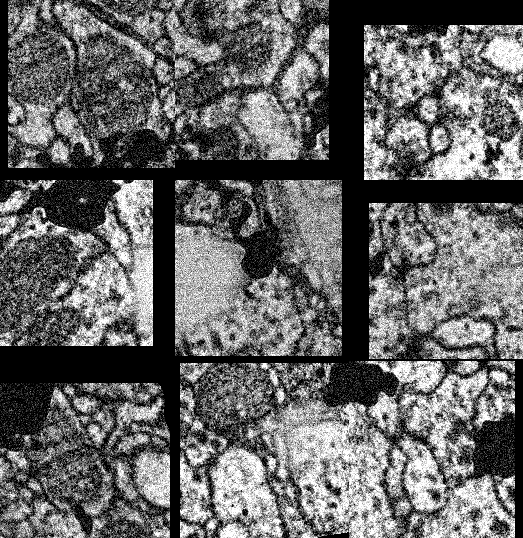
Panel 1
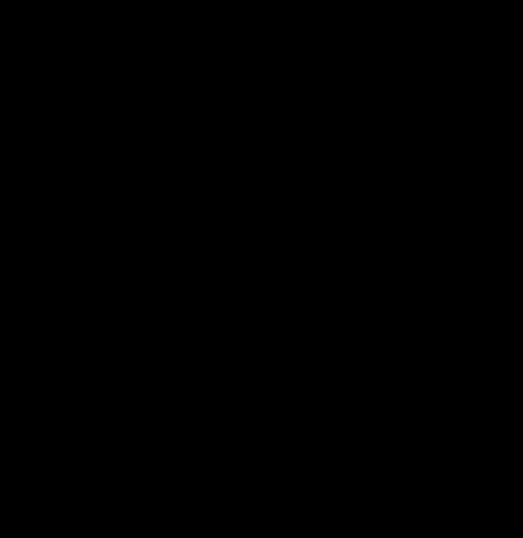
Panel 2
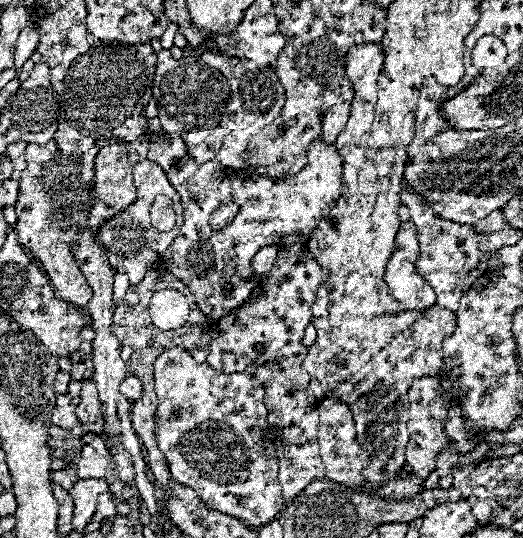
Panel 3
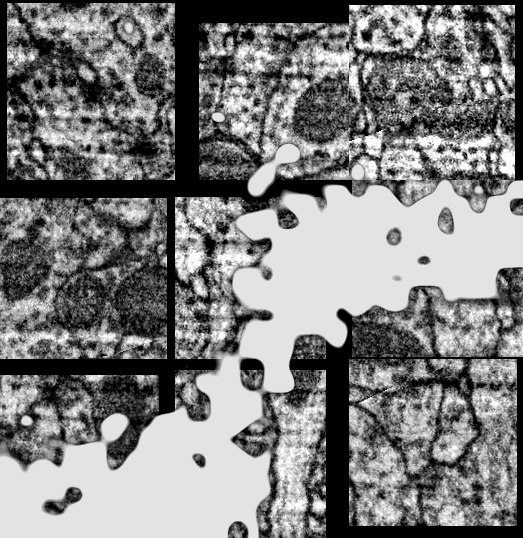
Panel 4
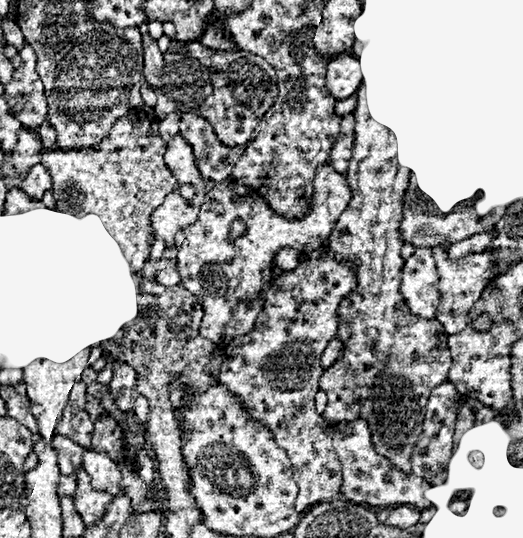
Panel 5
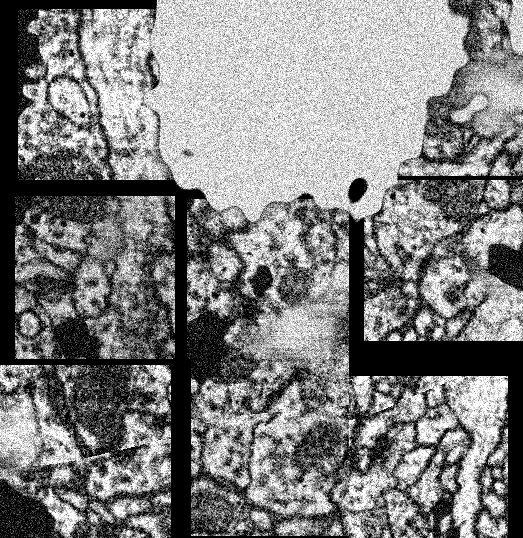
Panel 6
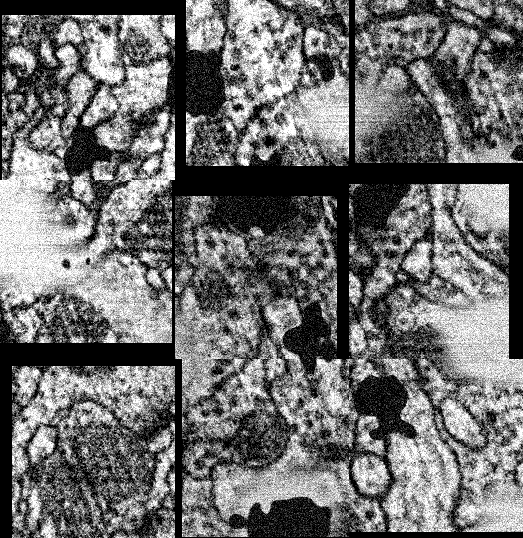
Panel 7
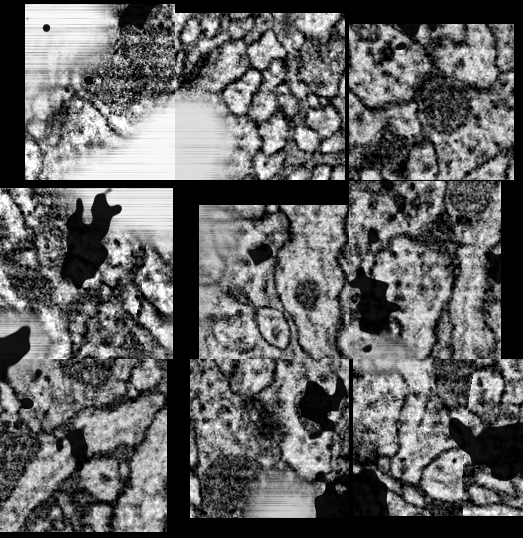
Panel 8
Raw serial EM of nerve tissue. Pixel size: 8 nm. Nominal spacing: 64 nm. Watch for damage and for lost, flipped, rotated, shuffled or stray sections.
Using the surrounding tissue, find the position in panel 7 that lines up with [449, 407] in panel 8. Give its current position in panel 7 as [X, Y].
[423, 101]

